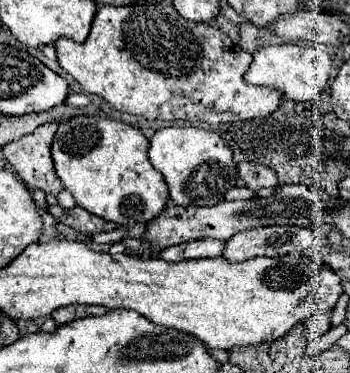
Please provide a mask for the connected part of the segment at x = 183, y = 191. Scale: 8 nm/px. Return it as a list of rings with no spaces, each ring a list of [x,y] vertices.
[[[170,126],[154,132],[148,148],[150,162],[160,170],[168,184],[170,200],[174,206],[214,206],[222,196],[234,188],[238,180],[236,164],[232,162],[232,150],[224,140],[206,128],[194,126]]]

